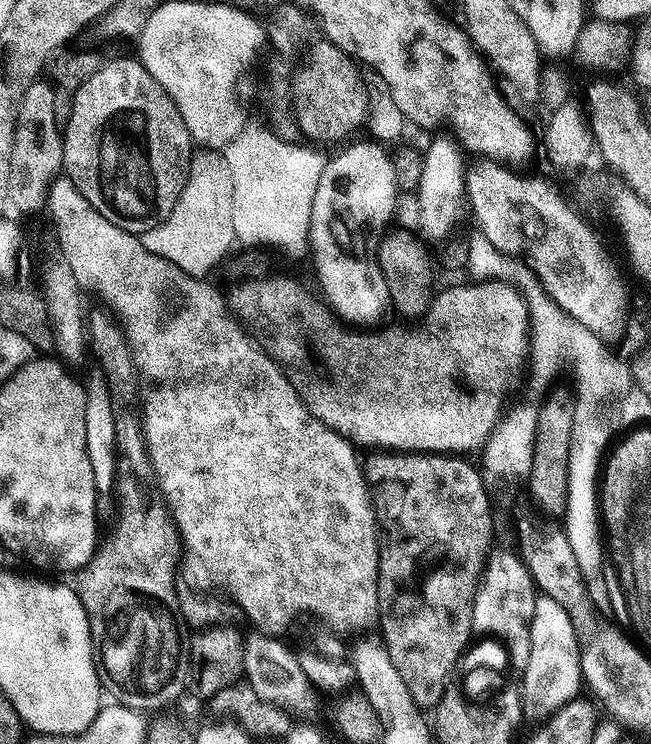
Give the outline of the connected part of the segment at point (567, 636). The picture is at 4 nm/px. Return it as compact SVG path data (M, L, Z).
M537 595L534 602L534 618L530 626L530 662L522 669L524 682L521 699L523 715L527 718L551 716L579 697L584 684L580 669L580 639L571 614L554 600Z

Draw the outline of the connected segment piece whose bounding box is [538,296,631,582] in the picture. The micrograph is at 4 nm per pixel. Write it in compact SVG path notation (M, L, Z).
M547 297L540 298L540 308L544 313L540 316L540 368L538 378L552 380L559 375L566 357L570 352L576 354L576 364L582 366L582 380L580 382L580 402L576 412L576 428L571 435L570 457L567 462L567 506L562 513L562 529L568 538L571 549L576 557L581 576L587 582L593 582L602 574L604 556L606 560L606 546L602 537L602 521L599 505L599 478L602 459L611 441L604 418L604 402L608 396L620 390L624 392L631 373L627 361L618 360L609 350L609 345L588 328L576 326L575 321L559 311L559 308Z

